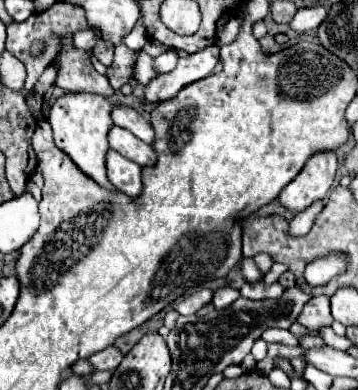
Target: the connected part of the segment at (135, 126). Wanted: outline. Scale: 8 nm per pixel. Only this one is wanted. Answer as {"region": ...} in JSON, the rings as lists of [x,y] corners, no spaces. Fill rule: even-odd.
{"region":[[[117,103],[111,109],[111,119],[113,119],[115,125],[131,131],[141,141],[153,143],[153,137],[155,137],[153,135],[153,127],[151,127],[151,123],[137,109],[133,109],[129,105],[123,105],[123,103]]]}

